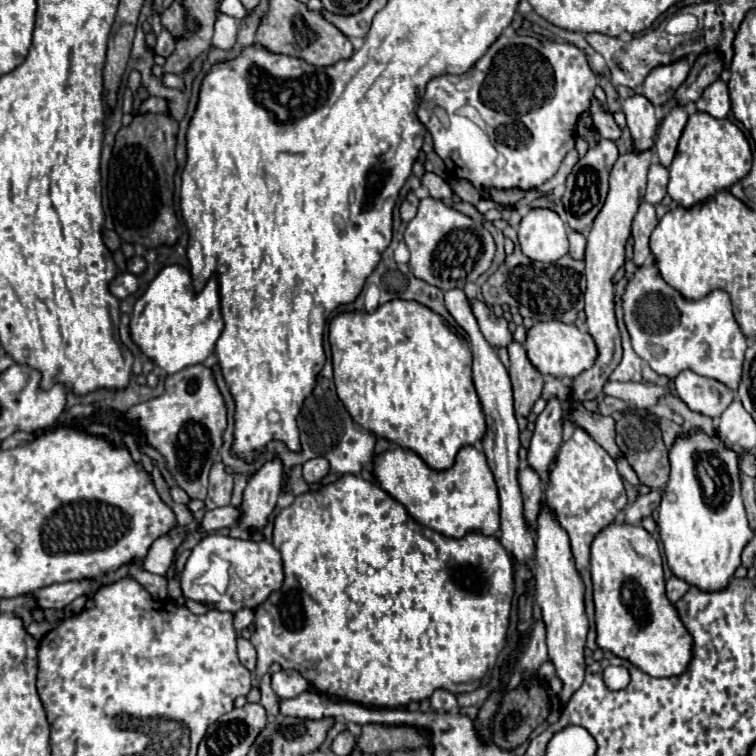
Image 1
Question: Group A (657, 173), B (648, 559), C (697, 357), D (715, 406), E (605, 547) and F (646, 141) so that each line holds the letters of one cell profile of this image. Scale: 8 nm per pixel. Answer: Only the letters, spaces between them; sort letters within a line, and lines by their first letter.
A
B E
C
D
F

